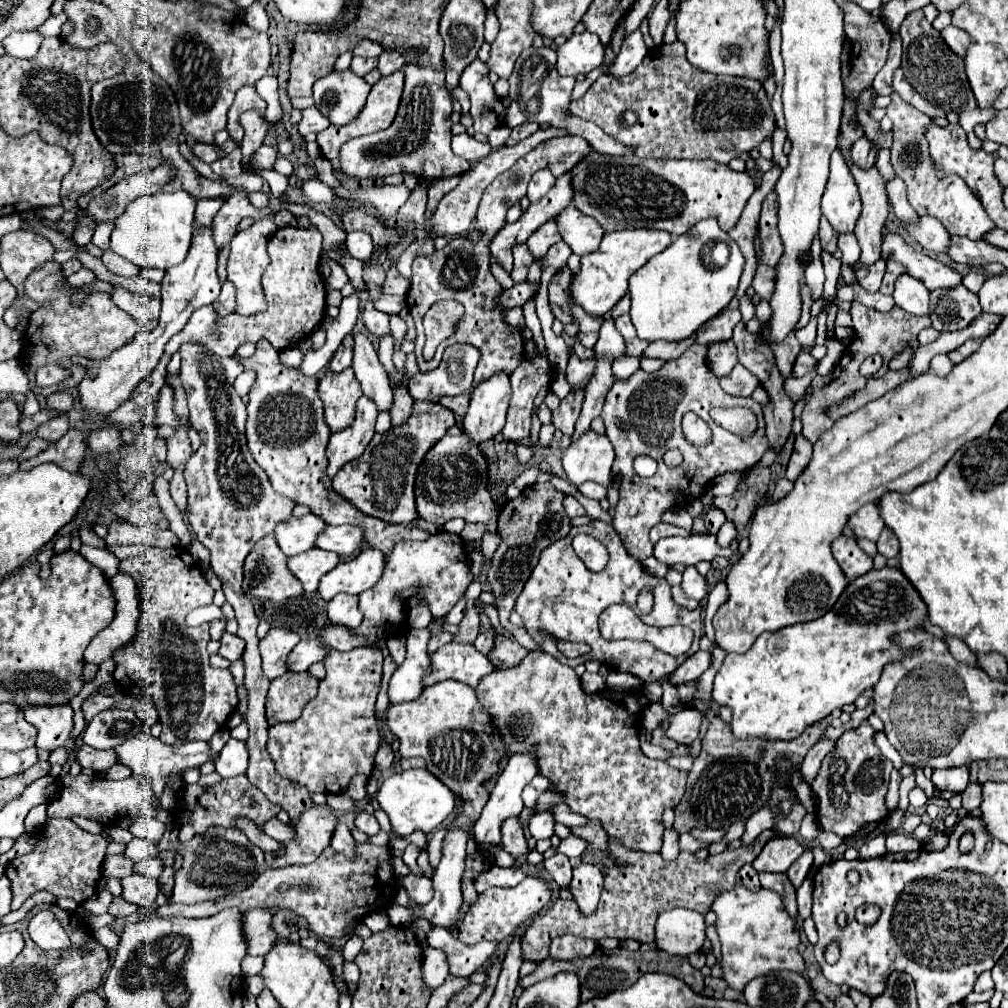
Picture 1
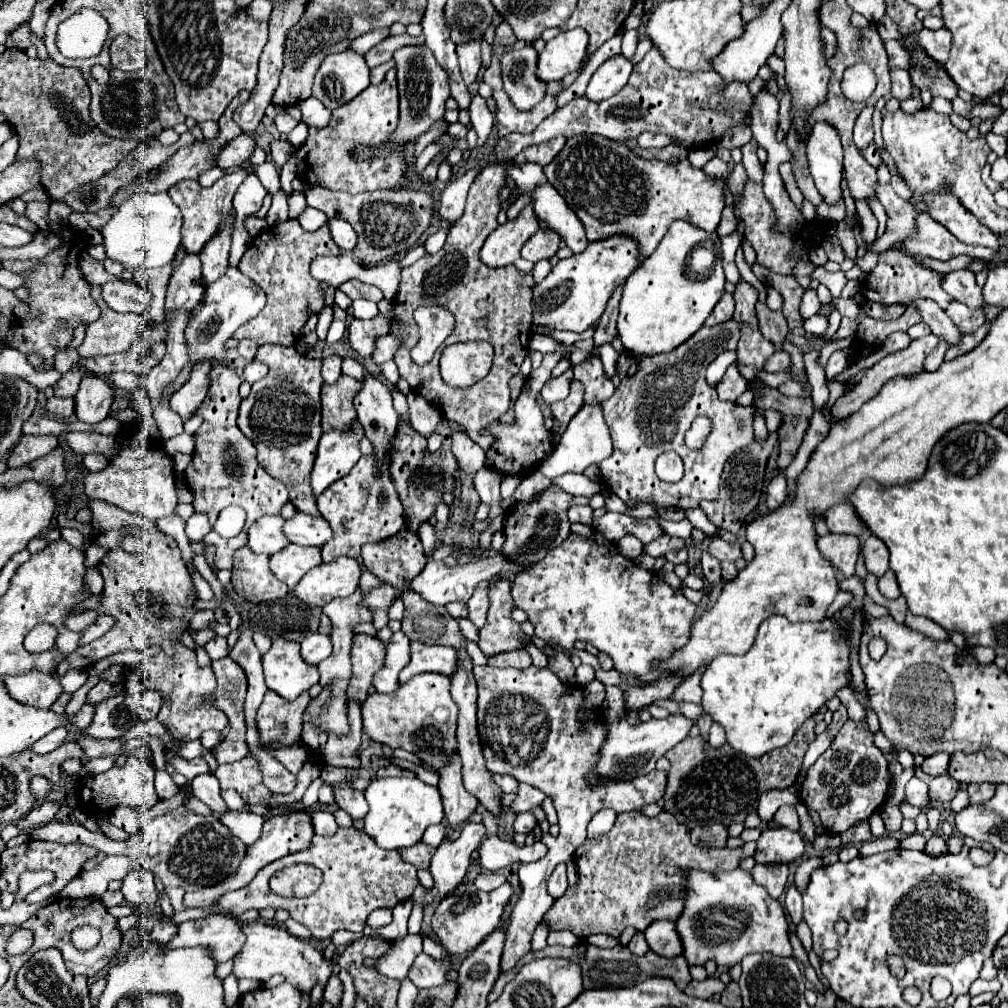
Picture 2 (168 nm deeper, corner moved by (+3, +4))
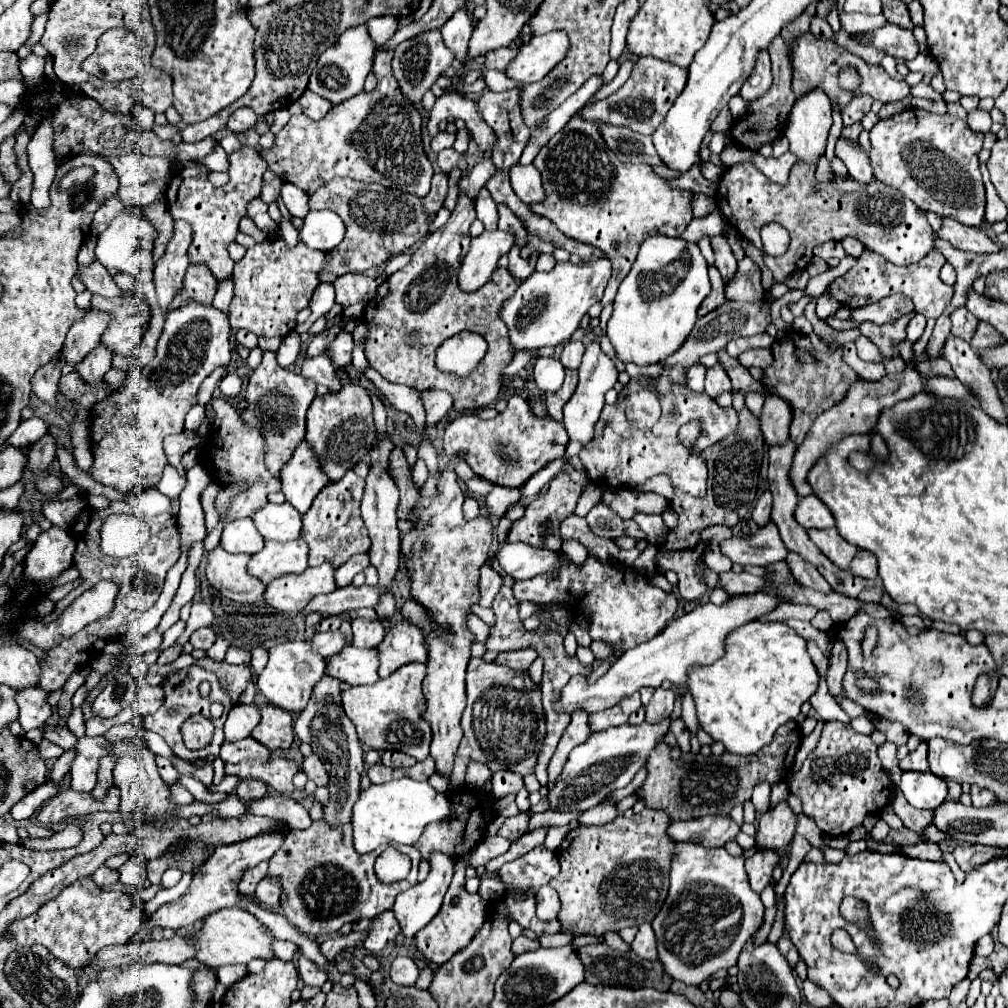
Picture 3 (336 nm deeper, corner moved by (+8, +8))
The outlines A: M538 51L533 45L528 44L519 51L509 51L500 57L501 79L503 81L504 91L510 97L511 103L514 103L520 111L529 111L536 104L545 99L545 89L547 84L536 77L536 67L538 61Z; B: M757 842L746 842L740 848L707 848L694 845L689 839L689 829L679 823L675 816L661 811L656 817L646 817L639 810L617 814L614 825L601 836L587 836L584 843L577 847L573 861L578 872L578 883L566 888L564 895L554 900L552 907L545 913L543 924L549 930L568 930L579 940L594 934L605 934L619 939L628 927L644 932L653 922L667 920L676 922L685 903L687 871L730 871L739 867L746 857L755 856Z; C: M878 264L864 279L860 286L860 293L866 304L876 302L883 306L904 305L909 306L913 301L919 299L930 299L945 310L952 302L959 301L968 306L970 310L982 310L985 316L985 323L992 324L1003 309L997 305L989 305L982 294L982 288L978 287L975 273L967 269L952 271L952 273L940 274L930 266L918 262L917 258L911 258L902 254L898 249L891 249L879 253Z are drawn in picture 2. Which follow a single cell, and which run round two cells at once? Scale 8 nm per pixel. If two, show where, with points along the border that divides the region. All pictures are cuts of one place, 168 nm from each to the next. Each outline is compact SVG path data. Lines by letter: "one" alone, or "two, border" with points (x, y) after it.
A: one
B: one
C: two, border (943, 274), (940, 284), (954, 299)

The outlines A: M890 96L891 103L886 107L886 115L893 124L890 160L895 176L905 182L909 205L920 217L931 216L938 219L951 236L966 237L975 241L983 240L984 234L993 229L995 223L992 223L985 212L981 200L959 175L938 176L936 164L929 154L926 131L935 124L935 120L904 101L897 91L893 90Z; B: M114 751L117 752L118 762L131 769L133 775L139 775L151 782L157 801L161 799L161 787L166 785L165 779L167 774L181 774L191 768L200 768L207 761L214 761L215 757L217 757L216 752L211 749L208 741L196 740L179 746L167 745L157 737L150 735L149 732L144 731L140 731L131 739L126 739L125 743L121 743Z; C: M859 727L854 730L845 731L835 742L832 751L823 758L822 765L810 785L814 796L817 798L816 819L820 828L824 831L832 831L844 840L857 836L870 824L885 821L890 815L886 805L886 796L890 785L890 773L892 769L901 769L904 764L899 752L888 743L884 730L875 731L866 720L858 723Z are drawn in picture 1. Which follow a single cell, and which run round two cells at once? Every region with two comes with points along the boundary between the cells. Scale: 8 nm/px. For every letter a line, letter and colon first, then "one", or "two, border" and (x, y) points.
A: one
B: one
C: two, border (876, 731), (873, 734), (873, 744), (891, 761), (894, 767)

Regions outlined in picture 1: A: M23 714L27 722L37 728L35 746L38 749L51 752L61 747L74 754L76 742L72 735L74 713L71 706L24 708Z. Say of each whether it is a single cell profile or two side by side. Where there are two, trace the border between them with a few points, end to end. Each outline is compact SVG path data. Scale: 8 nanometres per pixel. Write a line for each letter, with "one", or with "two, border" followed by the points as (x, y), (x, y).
A: one

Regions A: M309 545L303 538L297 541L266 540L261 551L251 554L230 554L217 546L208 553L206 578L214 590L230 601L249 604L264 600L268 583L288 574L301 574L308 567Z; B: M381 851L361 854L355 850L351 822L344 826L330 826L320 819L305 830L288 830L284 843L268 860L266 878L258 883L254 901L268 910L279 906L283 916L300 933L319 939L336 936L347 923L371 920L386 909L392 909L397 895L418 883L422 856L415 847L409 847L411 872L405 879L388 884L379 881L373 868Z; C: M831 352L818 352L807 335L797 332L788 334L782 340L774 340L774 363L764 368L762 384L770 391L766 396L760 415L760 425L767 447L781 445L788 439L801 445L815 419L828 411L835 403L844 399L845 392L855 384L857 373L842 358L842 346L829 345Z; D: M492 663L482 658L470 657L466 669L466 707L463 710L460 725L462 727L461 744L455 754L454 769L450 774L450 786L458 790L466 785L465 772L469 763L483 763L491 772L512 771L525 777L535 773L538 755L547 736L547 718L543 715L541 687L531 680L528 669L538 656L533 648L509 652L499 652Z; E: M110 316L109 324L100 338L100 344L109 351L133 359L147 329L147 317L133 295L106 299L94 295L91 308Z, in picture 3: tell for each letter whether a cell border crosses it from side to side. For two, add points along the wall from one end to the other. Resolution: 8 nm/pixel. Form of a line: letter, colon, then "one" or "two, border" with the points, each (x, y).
A: two, border (252, 556), (248, 561), (247, 570), (266, 584)
B: two, border (266, 878), (275, 877), (279, 881), (279, 906)
C: two, border (771, 395), (777, 395), (789, 404), (792, 411), (792, 420), (789, 424), (790, 438)
D: two, border (494, 662), (505, 664), (514, 670), (527, 671)
E: one

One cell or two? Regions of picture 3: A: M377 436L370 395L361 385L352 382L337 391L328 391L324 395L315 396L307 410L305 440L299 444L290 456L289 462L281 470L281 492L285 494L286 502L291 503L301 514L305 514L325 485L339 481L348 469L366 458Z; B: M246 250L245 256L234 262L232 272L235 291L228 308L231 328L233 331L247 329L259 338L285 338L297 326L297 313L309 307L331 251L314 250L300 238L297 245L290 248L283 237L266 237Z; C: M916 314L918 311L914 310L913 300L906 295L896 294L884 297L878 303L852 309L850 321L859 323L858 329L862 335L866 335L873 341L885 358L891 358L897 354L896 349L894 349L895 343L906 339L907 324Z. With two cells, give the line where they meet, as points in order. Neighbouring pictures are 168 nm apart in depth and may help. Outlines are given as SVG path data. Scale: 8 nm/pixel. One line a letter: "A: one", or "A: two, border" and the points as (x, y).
A: two, border (304, 442), (306, 441), (313, 448), (321, 469), (330, 481)
B: one
C: two, border (914, 310), (910, 310), (889, 322), (878, 324), (871, 320), (864, 320), (860, 324)

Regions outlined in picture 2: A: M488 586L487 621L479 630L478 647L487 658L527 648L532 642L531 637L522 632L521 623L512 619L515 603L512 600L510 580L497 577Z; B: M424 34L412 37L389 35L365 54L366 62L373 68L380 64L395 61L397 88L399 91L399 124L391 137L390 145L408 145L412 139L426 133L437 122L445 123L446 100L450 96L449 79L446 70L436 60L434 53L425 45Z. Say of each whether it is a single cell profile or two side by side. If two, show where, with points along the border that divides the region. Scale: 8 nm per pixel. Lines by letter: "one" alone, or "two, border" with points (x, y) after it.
A: one
B: two, border (424, 44), (400, 46), (393, 53), (393, 59)

